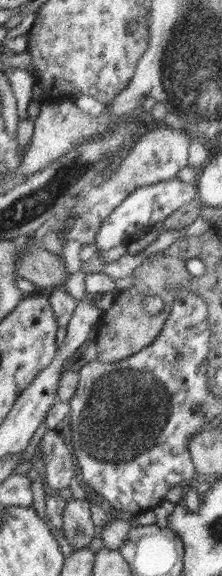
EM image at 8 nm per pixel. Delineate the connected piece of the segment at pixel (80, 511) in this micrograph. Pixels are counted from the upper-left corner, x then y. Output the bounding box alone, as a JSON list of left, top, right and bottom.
[62,498,98,549]

